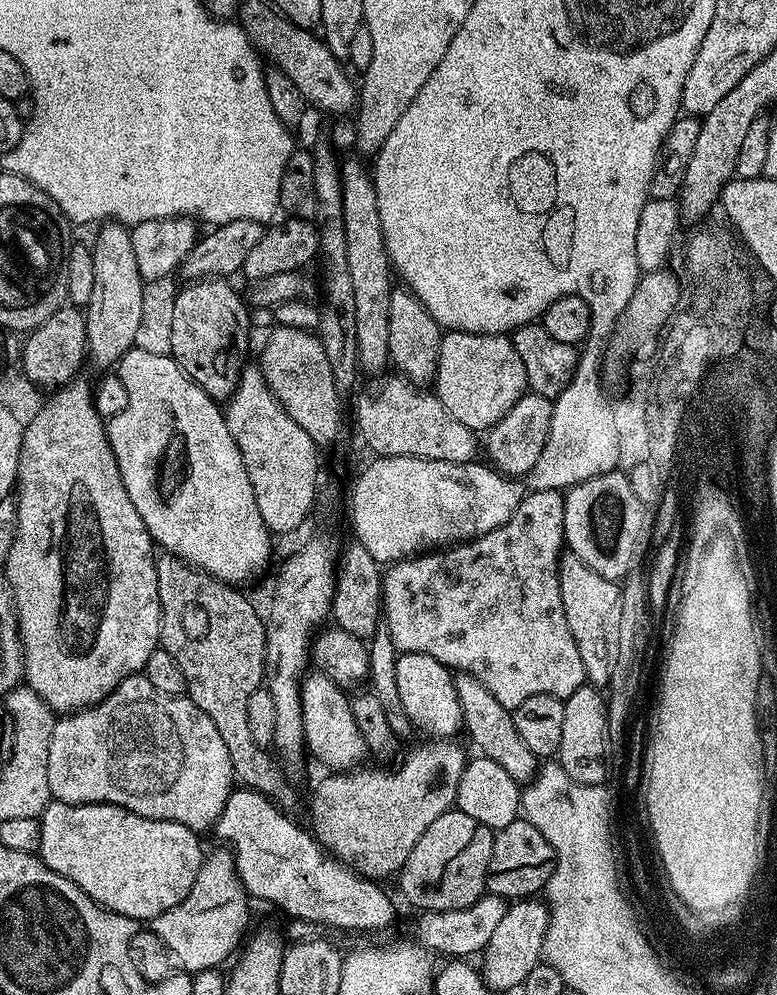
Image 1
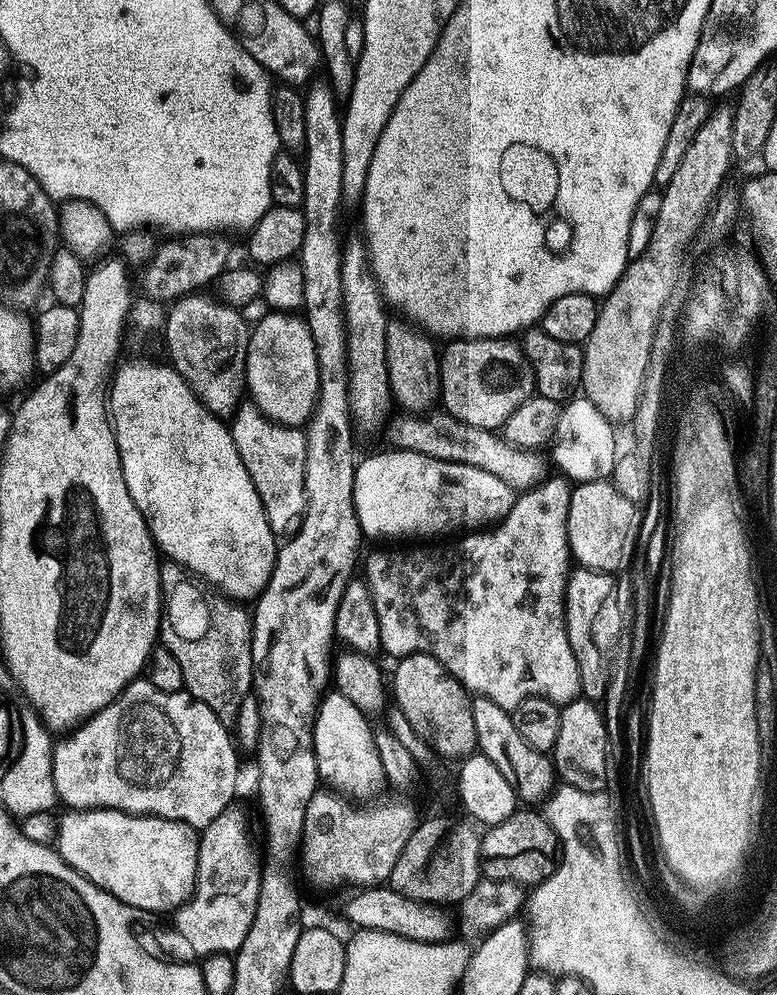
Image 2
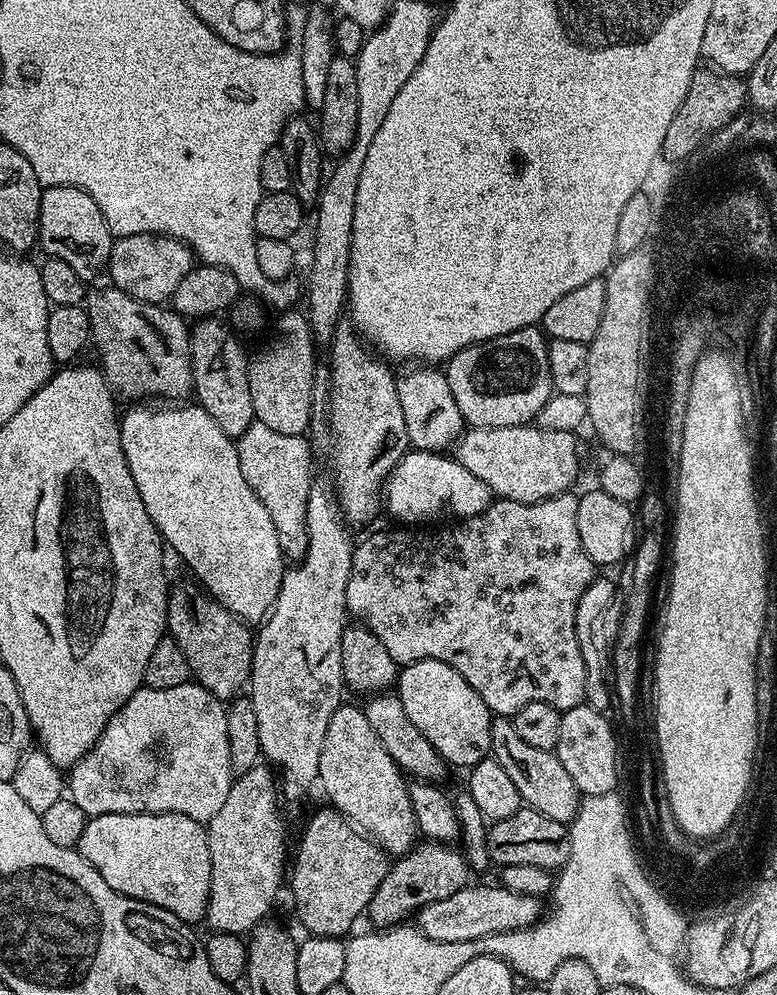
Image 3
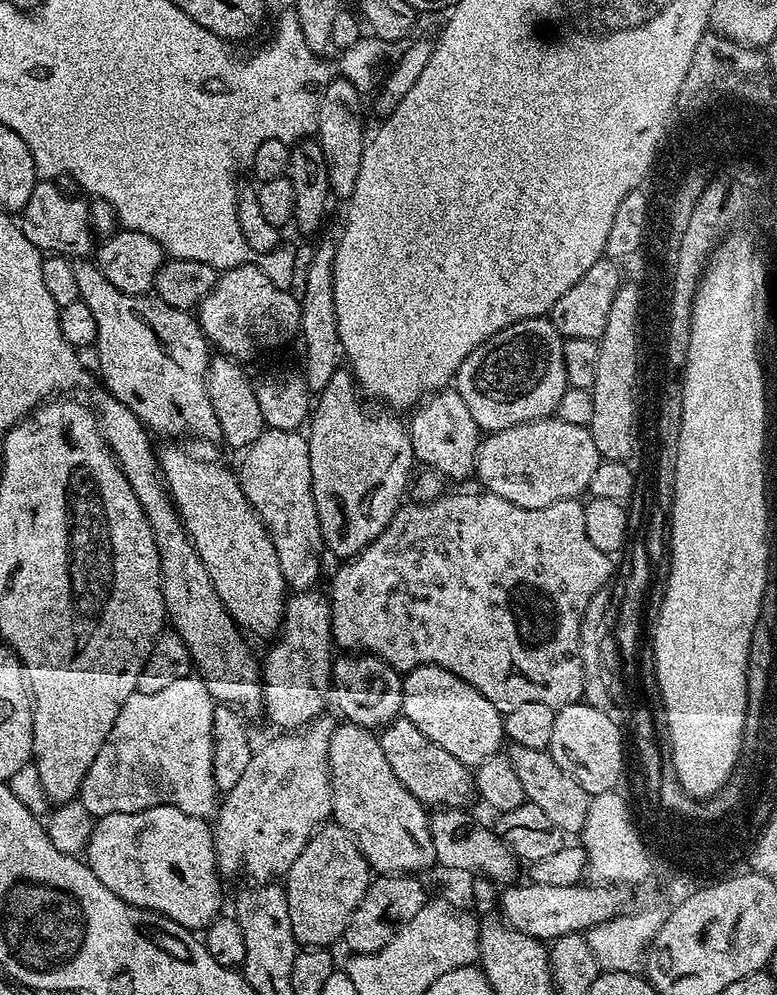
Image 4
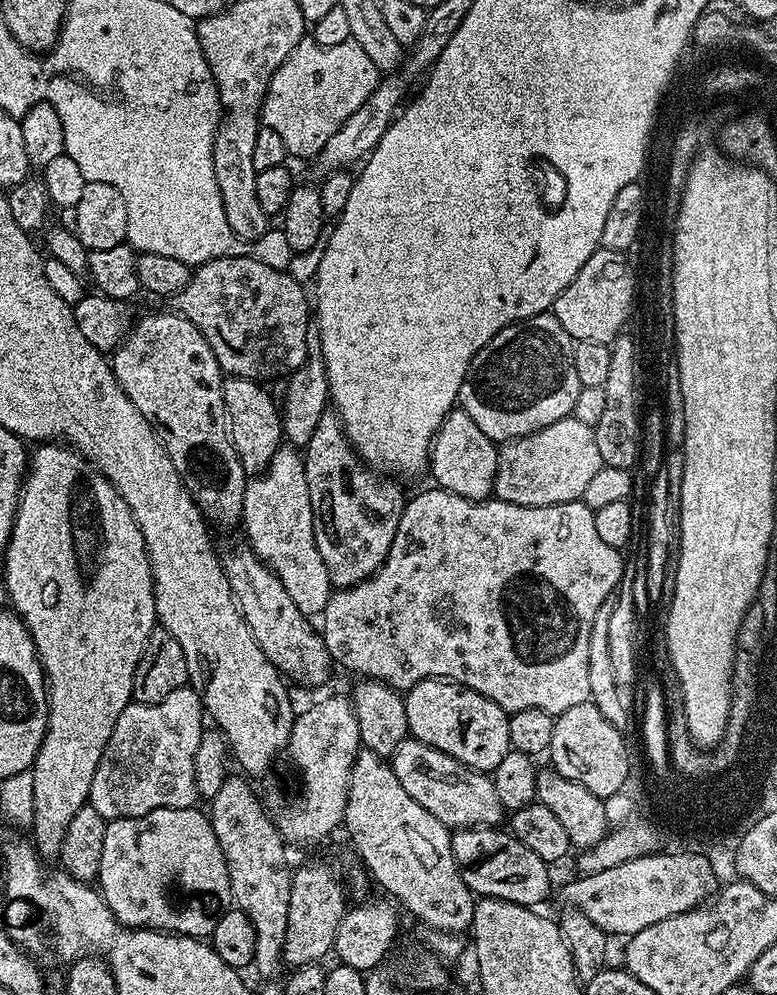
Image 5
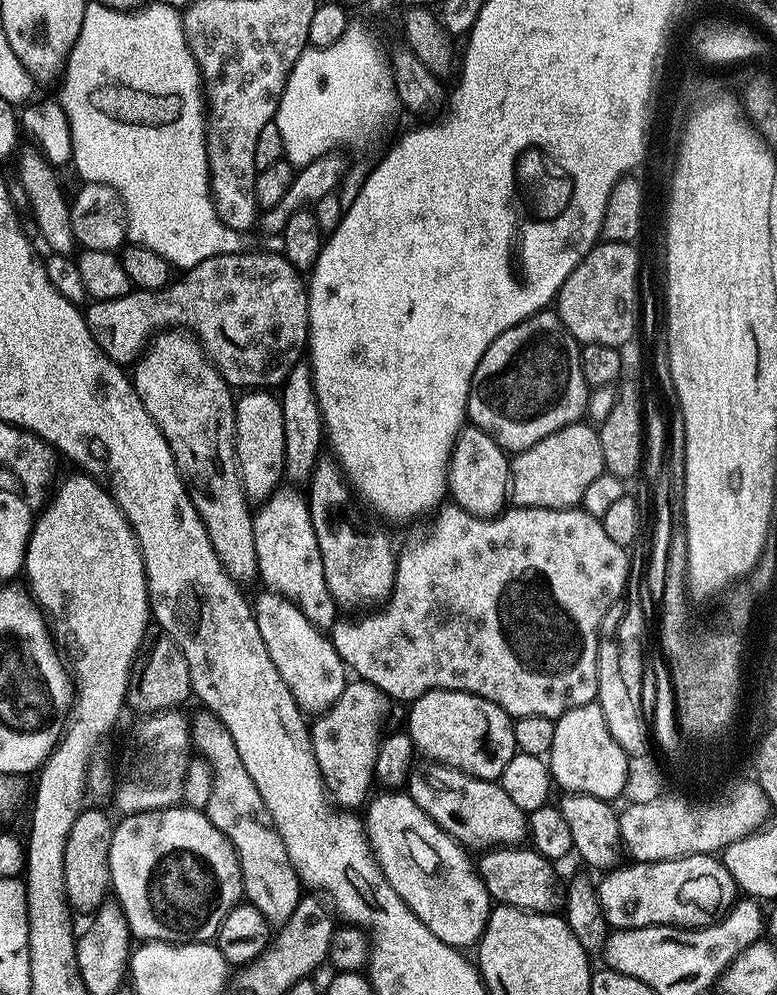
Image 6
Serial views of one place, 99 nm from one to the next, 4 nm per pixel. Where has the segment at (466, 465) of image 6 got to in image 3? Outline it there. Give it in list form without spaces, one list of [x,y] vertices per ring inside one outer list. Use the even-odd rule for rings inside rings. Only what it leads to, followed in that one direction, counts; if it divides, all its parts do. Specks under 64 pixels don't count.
[[[424,366],[421,372],[412,372],[408,377],[397,379],[398,399],[406,420],[409,445],[422,452],[439,452],[451,449],[465,431],[462,410],[454,400],[447,375],[439,367]]]

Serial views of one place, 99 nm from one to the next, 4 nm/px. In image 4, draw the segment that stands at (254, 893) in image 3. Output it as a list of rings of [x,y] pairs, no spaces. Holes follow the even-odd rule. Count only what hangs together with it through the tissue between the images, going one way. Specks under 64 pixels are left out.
[[[324,719],[276,734],[273,740],[257,747],[234,790],[223,793],[212,833],[221,877],[239,872],[245,872],[252,882],[272,882],[283,877],[294,866],[294,858],[302,854],[308,839],[331,817],[328,751],[334,724]]]

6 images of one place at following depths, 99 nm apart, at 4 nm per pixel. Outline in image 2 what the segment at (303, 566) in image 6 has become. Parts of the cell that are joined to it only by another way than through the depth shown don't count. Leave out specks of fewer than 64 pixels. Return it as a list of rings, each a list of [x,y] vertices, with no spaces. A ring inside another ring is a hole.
[[[257,410],[244,411],[237,411],[230,420],[234,446],[254,482],[254,490],[258,490],[258,498],[262,498],[270,530],[277,537],[291,538],[302,526],[304,517],[304,467],[308,437],[299,427],[276,424]]]

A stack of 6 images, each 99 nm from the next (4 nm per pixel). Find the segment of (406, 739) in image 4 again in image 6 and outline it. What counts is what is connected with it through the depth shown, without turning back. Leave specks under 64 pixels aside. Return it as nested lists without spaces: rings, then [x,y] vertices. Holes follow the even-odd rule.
[[[420,762],[408,774],[406,792],[447,836],[455,838],[461,846],[491,850],[520,846],[529,839],[527,815],[495,780],[468,776],[445,764]]]

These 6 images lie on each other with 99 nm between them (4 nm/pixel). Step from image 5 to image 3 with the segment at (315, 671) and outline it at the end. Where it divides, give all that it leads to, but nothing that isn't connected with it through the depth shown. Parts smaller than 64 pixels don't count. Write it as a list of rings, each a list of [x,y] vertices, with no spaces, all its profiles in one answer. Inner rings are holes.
[[[195,402],[184,404],[181,408],[140,407],[144,406],[129,407],[132,409],[120,416],[120,441],[122,450],[126,454],[126,462],[130,466],[130,474],[134,478],[134,486],[138,486],[142,506],[146,506],[146,514],[150,514],[150,518],[156,523],[156,530],[160,534],[161,541],[171,551],[173,548],[188,563],[189,570],[204,583],[203,591],[213,600],[217,600],[228,612],[234,613],[236,617],[245,622],[263,621],[278,596],[280,582],[284,577],[286,557],[278,542],[278,530],[274,530],[274,518],[270,518],[266,506],[262,506],[258,494],[254,494],[254,490],[250,490],[250,482],[246,482],[246,477],[242,475],[242,466],[238,462],[238,450],[233,437],[224,433],[222,426],[218,426],[218,422],[214,422],[214,418],[210,418],[210,414],[206,414],[206,410],[202,410]]]

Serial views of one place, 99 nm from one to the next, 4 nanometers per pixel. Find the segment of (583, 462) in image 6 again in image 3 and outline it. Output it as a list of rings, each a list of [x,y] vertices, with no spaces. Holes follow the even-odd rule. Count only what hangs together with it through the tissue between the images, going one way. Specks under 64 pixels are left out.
[[[526,424],[501,428],[469,427],[454,445],[454,459],[462,466],[466,466],[470,474],[482,478],[482,482],[486,482],[489,490],[499,499],[533,504],[567,492],[573,487],[572,483],[580,472],[580,448],[576,445],[576,438],[578,438],[576,432],[546,430]]]

